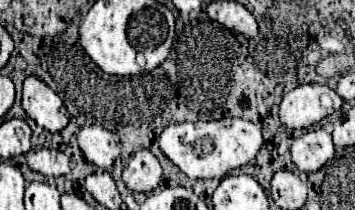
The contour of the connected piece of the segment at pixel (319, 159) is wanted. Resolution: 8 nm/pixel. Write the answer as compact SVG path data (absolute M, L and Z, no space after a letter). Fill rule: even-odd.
M323 128L309 130L301 138L297 138L291 146L293 164L305 172L319 170L333 156L335 156L335 146L331 134L325 132Z

